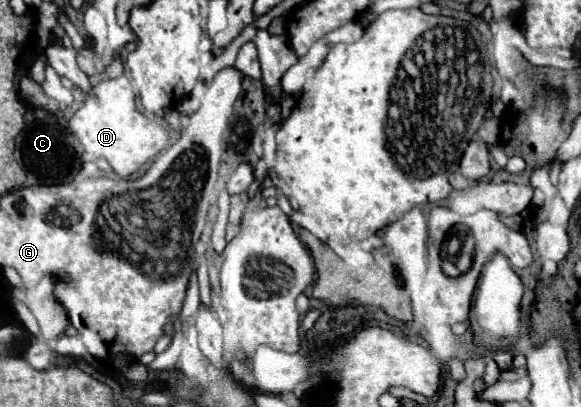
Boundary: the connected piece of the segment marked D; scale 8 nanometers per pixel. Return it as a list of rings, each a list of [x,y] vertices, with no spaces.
[[[126,76],[104,80],[94,86],[82,108],[70,118],[68,126],[84,146],[82,160],[106,158],[120,178],[130,178],[166,146],[166,130],[162,126],[154,126],[136,110],[136,96]]]

